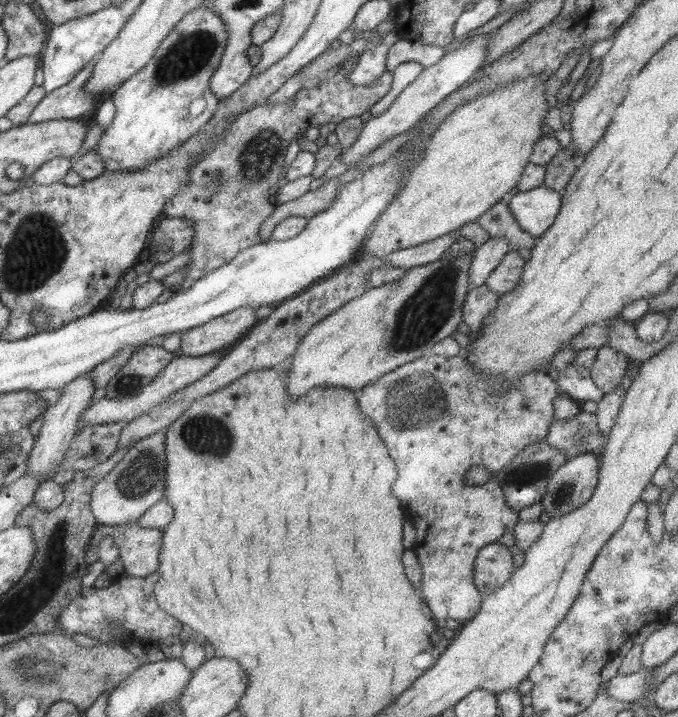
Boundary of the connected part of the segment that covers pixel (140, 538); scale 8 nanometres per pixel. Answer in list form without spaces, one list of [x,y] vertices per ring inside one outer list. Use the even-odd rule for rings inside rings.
[[[99,524],[92,532],[89,546],[98,547],[105,536],[109,536],[119,550],[122,574],[143,578],[156,571],[163,540],[162,528]]]

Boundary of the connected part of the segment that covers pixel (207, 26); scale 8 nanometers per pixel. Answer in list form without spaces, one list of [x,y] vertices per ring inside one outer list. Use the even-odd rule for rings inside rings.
[[[195,8],[187,12],[165,39],[161,40],[147,65],[108,95],[116,111],[107,130],[102,132],[97,146],[94,147],[94,151],[103,161],[105,171],[143,170],[202,129],[218,107],[219,99],[210,91],[208,82],[215,68],[219,66],[226,43],[227,32],[221,18],[207,8]]]

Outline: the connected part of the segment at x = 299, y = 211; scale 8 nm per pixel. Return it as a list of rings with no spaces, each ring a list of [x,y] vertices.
[[[329,179],[317,189],[308,190],[299,198],[278,204],[258,228],[258,237],[265,241],[284,218],[301,216],[308,219],[320,210],[325,210],[341,185],[336,179]]]

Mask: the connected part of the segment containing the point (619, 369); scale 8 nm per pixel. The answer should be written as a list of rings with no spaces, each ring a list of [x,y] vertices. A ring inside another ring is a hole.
[[[607,345],[600,346],[590,368],[591,380],[601,392],[611,392],[620,385],[629,364],[631,360],[626,354]]]

